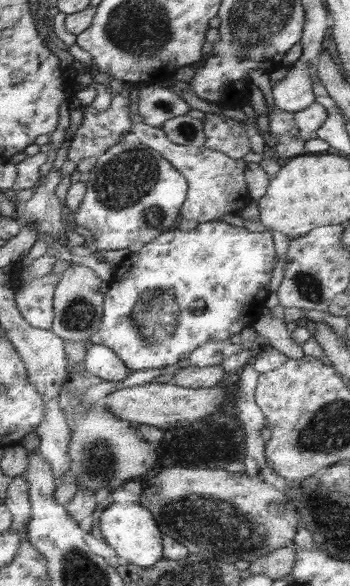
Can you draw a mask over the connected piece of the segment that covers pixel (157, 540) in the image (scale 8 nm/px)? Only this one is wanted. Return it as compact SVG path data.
M112 502L100 515L100 530L105 541L114 548L117 556L122 556L129 563L143 566L143 568L151 568L159 561L165 559L163 536L164 532L160 529L158 519L155 518L153 512L137 502Z

